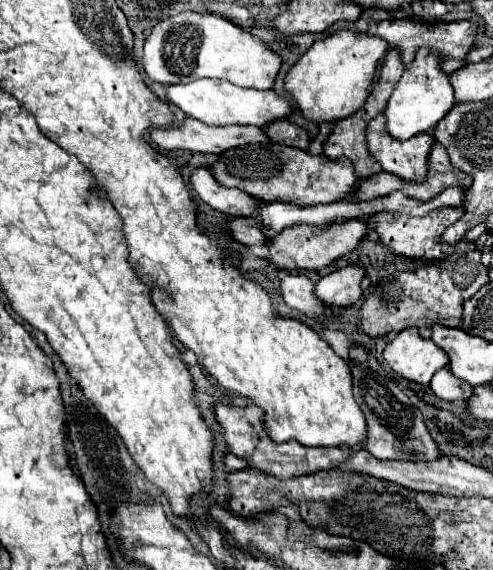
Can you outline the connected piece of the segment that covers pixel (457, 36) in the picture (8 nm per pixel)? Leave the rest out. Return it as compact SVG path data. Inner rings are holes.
M383 20L375 26L375 36L383 38L391 48L397 48L403 64L407 66L413 60L417 48L427 46L441 54L441 68L445 74L453 74L463 66L465 54L471 50L477 34L477 22L461 20L461 22L413 22L413 20Z

